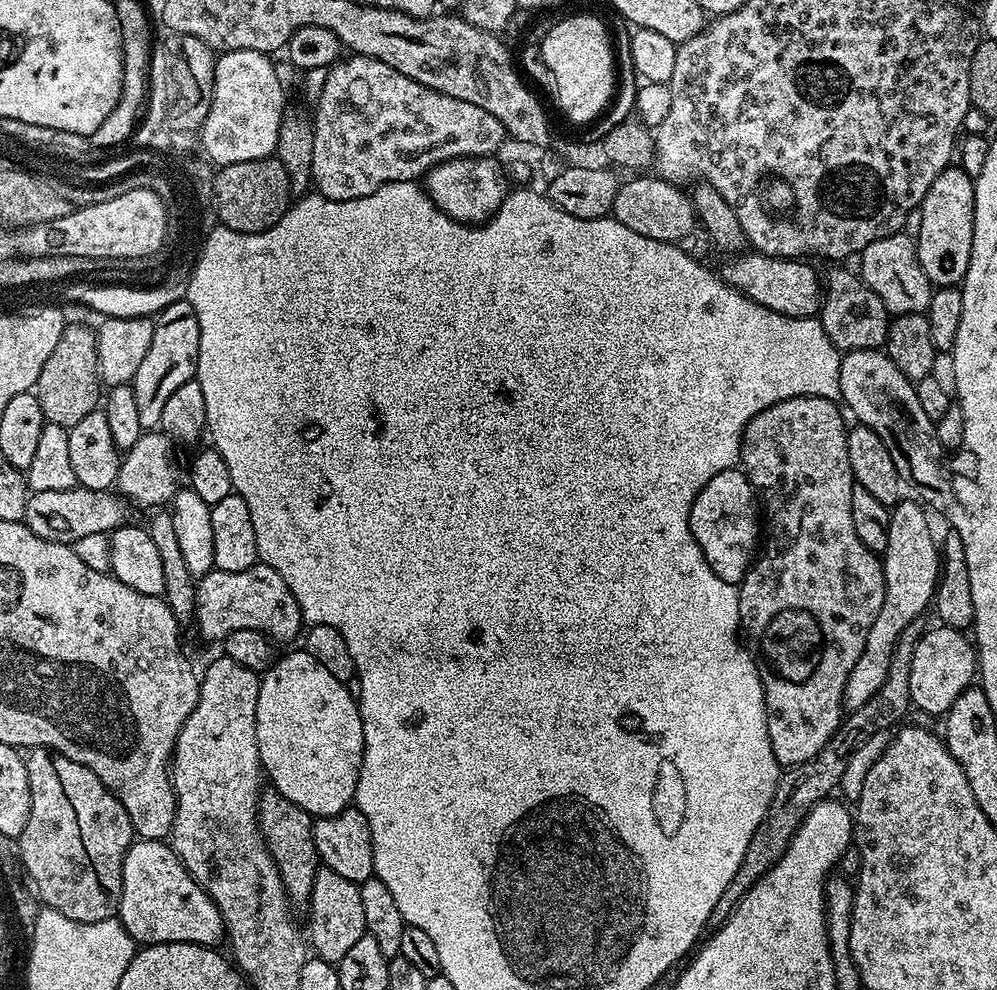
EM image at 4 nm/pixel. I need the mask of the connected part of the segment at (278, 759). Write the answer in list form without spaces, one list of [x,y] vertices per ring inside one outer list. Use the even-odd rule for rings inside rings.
[[[306,650],[292,652],[289,656],[282,655],[263,673],[260,681],[260,693],[258,694],[258,710],[256,711],[256,741],[260,751],[260,763],[263,771],[272,779],[271,787],[275,791],[284,795],[290,802],[294,802],[302,811],[307,812],[313,818],[322,816],[333,816],[338,814],[343,808],[349,807],[356,799],[356,787],[358,786],[358,774],[362,766],[364,757],[364,735],[362,734],[362,718],[360,717],[360,705],[357,697],[348,689],[349,685],[343,680],[334,678],[334,674],[329,674],[322,667],[322,662],[314,658]]]

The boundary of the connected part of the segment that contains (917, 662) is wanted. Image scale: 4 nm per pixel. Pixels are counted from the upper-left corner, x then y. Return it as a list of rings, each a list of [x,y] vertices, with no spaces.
[[[943,626],[929,627],[914,646],[914,658],[910,662],[910,698],[915,711],[925,712],[928,716],[943,717],[954,706],[958,694],[973,687],[978,676],[978,649],[971,639],[968,640],[959,628]]]

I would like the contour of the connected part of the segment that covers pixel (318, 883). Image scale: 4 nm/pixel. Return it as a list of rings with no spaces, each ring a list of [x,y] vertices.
[[[323,866],[317,868],[314,886],[310,890],[306,905],[306,936],[310,941],[311,951],[319,959],[339,965],[341,958],[354,947],[354,942],[366,935],[365,911],[362,910],[362,897],[359,892],[360,885],[342,878],[342,874],[334,874],[334,870]]]

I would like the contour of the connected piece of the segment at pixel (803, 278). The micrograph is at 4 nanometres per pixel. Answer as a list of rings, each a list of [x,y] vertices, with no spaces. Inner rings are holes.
[[[755,250],[733,255],[725,260],[728,261],[724,264],[722,279],[748,299],[784,316],[812,318],[819,313],[822,303],[822,280],[821,277],[820,280],[816,277],[815,270],[808,265],[811,263],[800,258],[779,260],[776,256],[764,256]]]

